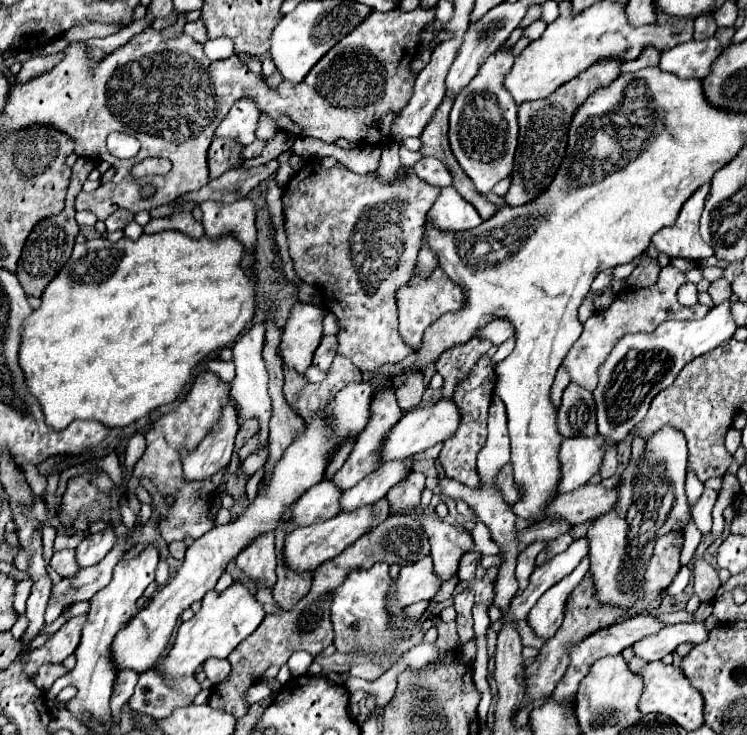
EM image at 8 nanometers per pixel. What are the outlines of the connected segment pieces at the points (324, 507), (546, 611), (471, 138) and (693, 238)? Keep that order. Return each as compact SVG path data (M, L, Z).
M321 480L309 488L293 506L293 522L297 526L309 526L335 518L341 512L343 490L333 480Z
M589 558L583 560L569 576L565 576L561 582L551 586L537 600L537 604L531 608L529 618L527 618L531 628L535 630L535 634L539 634L543 638L551 638L559 630L563 616L565 616L569 594L581 584L585 572L589 572Z
M509 50L495 52L479 68L477 76L457 94L451 116L449 116L449 142L451 152L459 166L471 178L481 194L491 192L491 188L507 178L513 170L513 158L517 148L517 104L511 100L503 82L511 72L513 56Z
M709 184L699 188L681 208L679 218L673 226L661 228L653 236L653 244L659 252L669 254L671 258L687 258L687 260L701 260L713 256L713 248L709 248L701 234L699 234L699 216L705 206L705 196L709 192Z

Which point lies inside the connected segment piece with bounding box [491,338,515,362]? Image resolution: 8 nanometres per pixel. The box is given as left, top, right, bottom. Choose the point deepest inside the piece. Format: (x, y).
(506, 348)

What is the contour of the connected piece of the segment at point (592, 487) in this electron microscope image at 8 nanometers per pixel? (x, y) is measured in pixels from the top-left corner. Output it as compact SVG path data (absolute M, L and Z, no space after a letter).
M583 484L571 492L563 492L557 496L549 508L549 518L557 516L569 524L581 524L585 520L593 520L597 516L607 514L617 504L617 490L607 490L601 484Z

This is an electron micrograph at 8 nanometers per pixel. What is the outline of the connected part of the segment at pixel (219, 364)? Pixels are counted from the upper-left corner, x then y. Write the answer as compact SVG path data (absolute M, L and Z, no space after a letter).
M209 360L207 370L215 372L221 380L231 382L235 378L235 364L233 362L223 362L223 360Z

